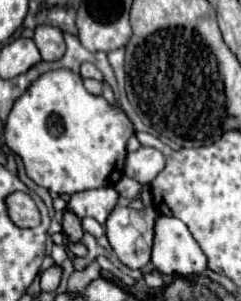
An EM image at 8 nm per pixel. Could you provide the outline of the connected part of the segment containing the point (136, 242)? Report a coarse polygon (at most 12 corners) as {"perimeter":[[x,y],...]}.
{"perimeter":[[115,207],[105,235],[131,269],[151,261],[153,209]]}

